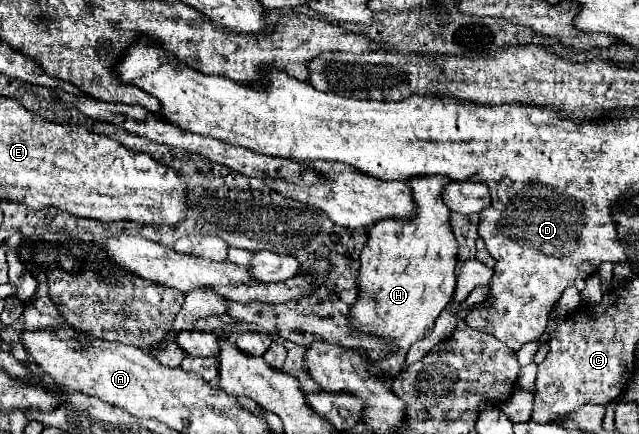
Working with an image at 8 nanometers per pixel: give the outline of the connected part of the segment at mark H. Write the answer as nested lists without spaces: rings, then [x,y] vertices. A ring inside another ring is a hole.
[[[418,176],[408,182],[414,194],[414,202],[418,208],[418,216],[414,220],[380,220],[368,230],[368,242],[360,254],[360,270],[358,270],[358,298],[350,308],[350,324],[354,330],[366,336],[374,336],[388,342],[390,352],[384,360],[368,360],[368,372],[382,380],[396,378],[404,368],[406,352],[416,342],[426,338],[434,320],[440,312],[450,304],[454,288],[456,288],[456,238],[450,230],[450,210],[440,200],[440,192],[444,184],[450,180],[444,176]]]

